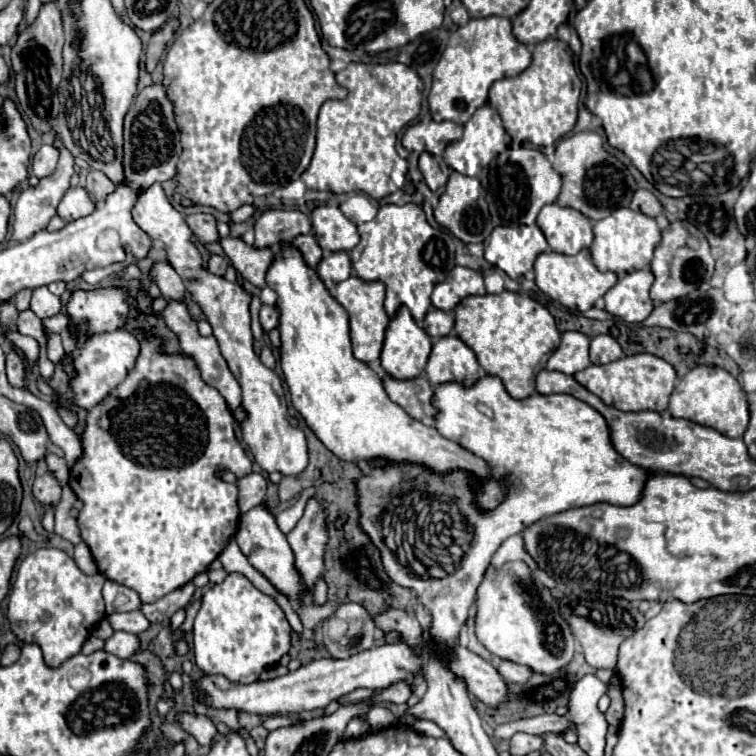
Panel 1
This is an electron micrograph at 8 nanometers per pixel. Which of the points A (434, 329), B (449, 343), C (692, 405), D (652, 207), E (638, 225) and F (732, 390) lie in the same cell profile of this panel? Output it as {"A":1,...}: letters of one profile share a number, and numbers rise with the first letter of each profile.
{"A":1,"B":2,"C":3,"D":4,"E":5,"F":3}

